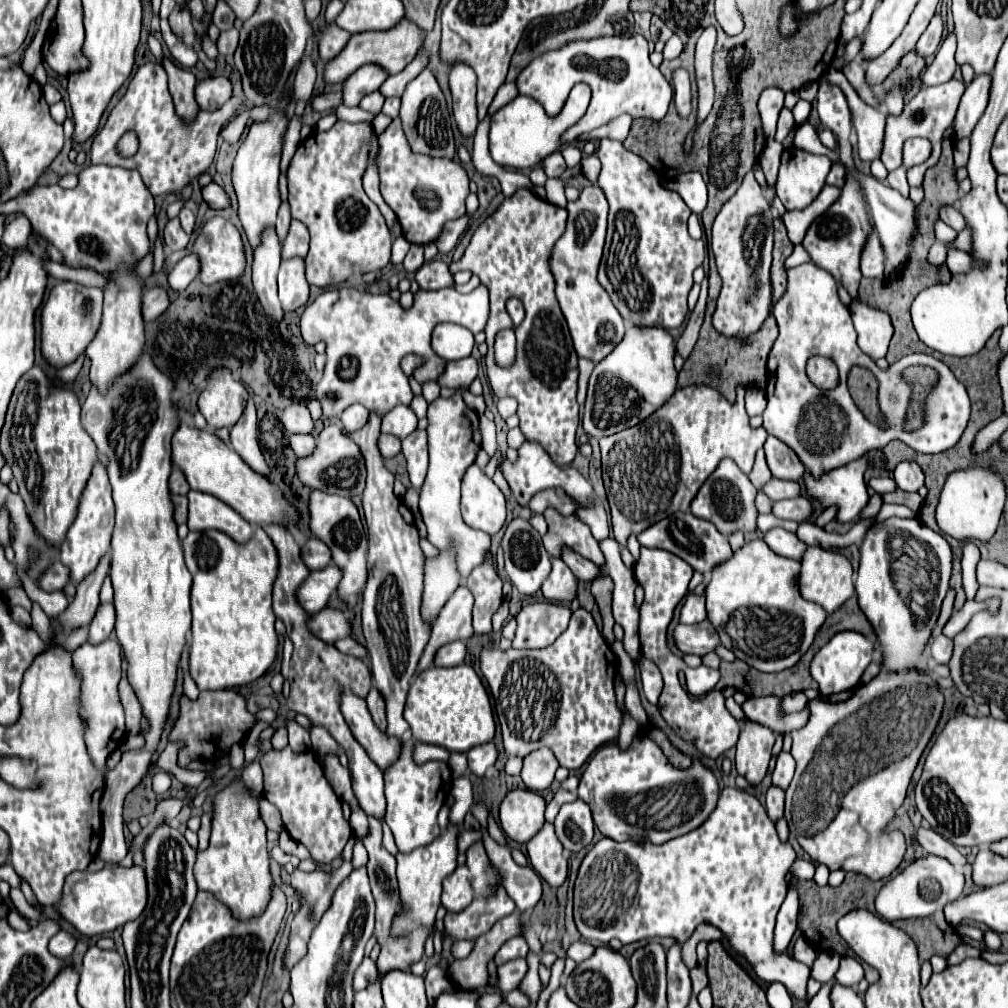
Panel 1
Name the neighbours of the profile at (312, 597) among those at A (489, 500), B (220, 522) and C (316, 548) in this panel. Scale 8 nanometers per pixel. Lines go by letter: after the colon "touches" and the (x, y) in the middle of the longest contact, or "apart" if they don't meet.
A: apart
B: apart
C: touches (320, 568)

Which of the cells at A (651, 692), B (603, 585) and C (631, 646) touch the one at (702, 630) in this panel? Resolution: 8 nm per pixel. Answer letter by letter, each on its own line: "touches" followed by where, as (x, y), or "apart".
A: apart
B: apart
C: apart

